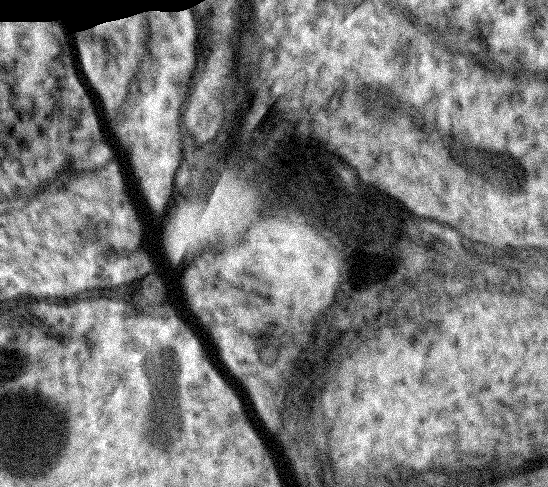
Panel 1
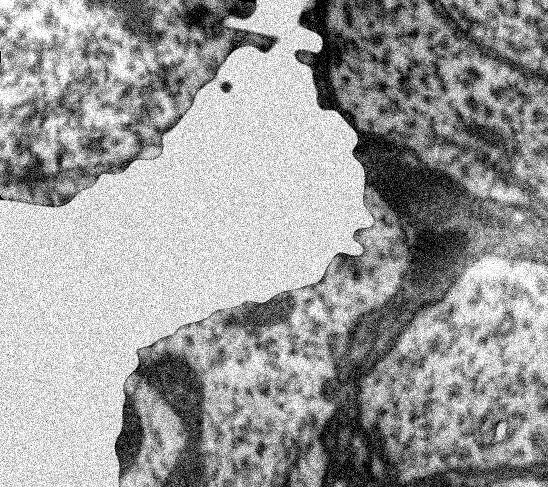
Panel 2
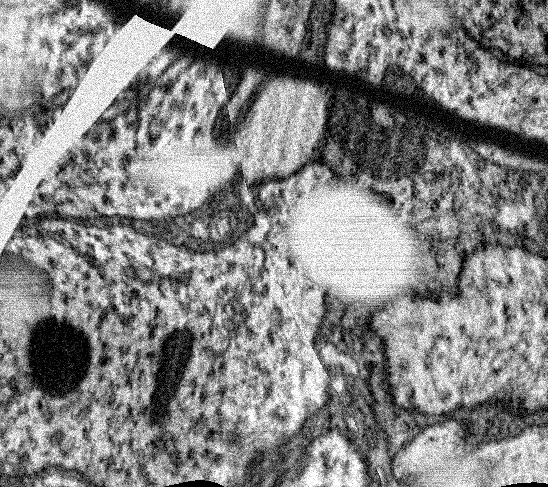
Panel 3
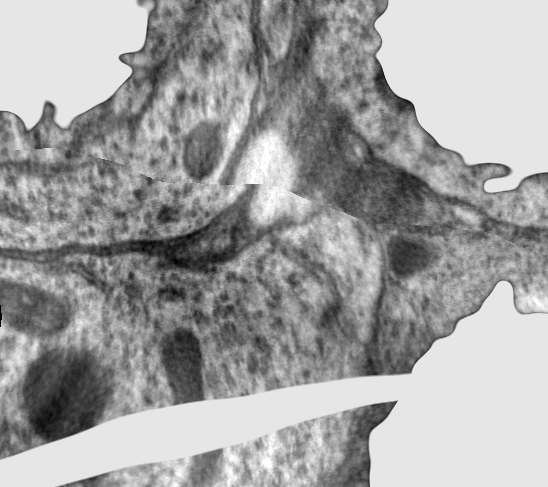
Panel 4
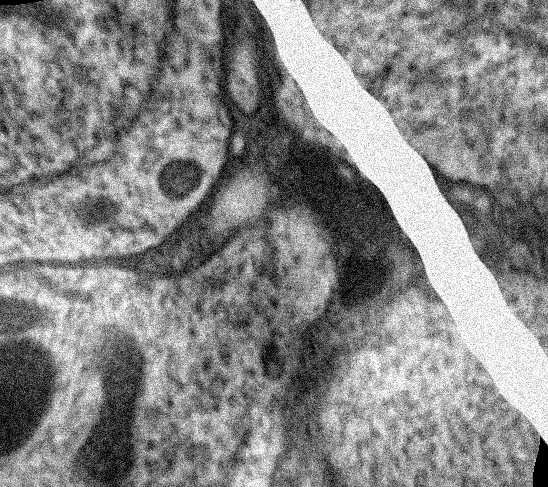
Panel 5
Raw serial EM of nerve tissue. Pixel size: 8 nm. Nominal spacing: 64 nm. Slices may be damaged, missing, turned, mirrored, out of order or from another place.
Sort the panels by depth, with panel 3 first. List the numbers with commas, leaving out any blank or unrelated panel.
3, 4, 1, 5, 2

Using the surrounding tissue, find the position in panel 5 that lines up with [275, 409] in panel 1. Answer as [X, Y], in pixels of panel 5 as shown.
[283, 427]

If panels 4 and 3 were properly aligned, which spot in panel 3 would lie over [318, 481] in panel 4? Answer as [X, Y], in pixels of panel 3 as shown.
[294, 427]

